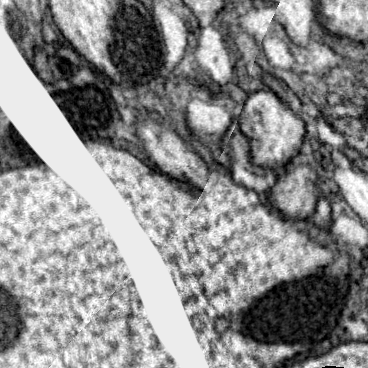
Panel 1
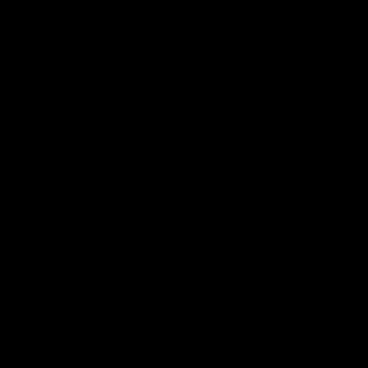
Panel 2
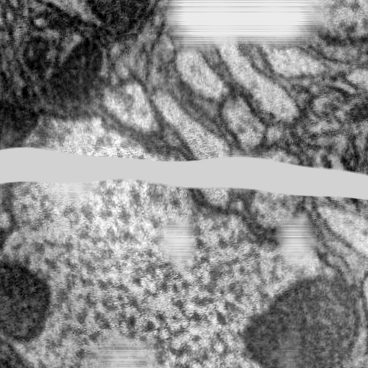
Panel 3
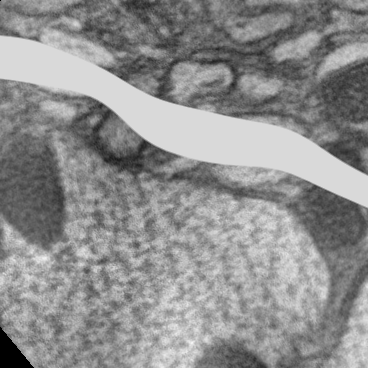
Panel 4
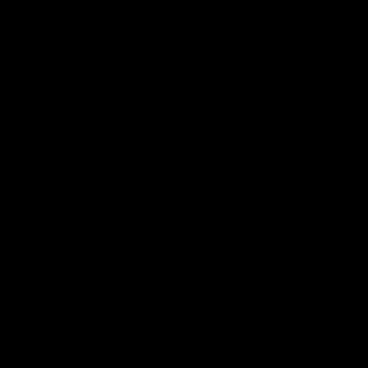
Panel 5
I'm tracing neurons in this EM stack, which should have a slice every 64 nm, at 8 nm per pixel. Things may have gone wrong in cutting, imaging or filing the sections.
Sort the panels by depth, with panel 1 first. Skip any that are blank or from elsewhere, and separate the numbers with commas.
1, 4, 3

